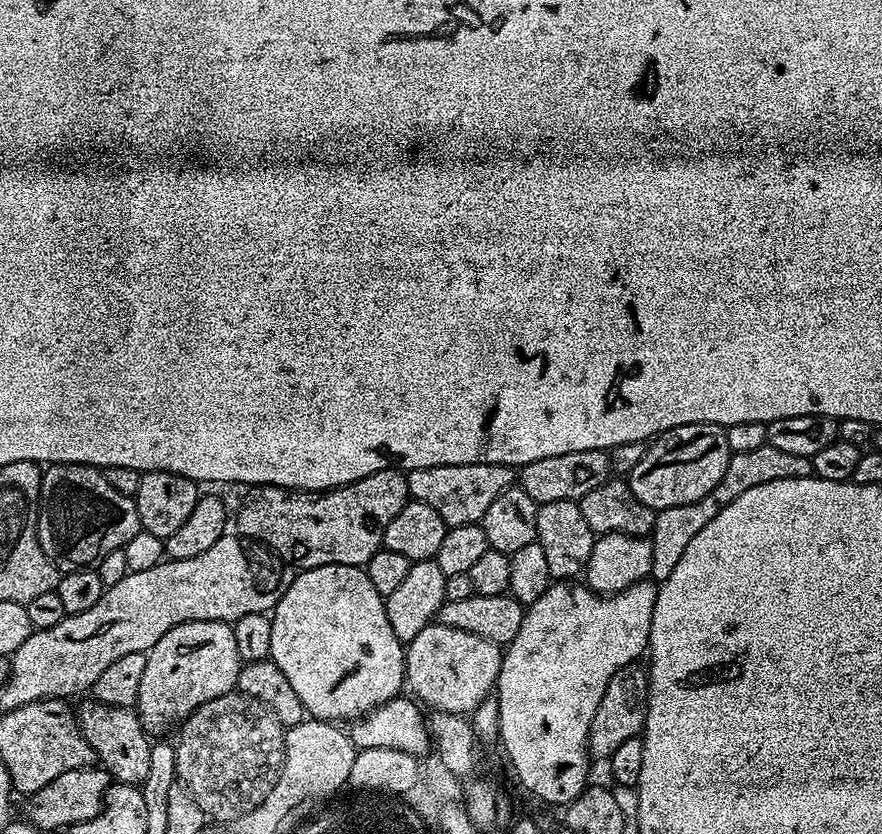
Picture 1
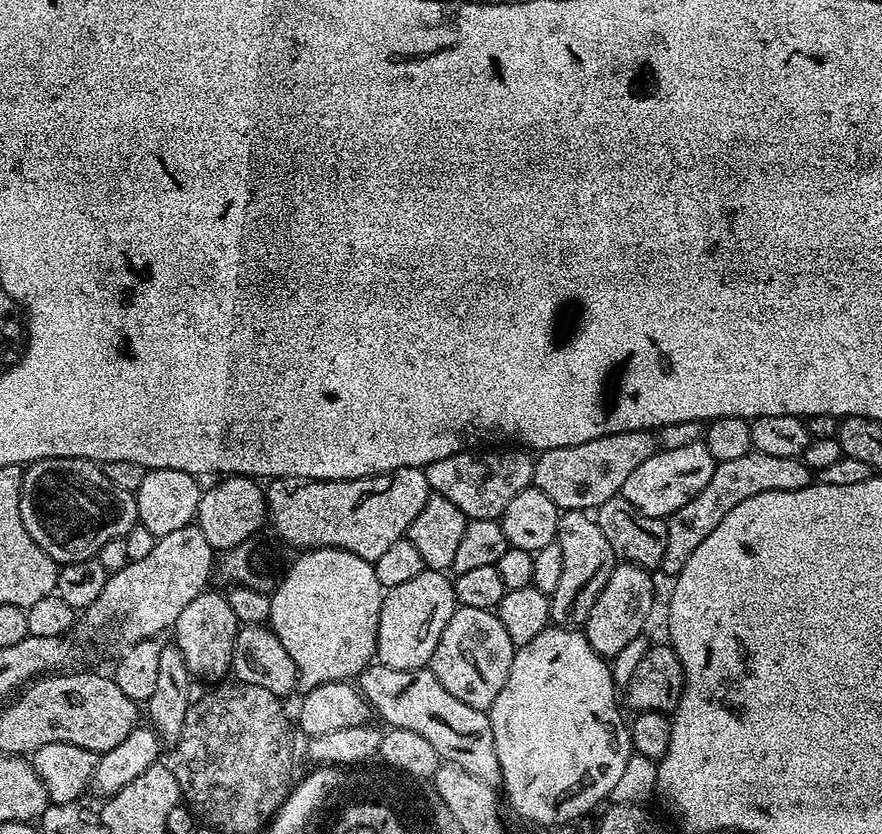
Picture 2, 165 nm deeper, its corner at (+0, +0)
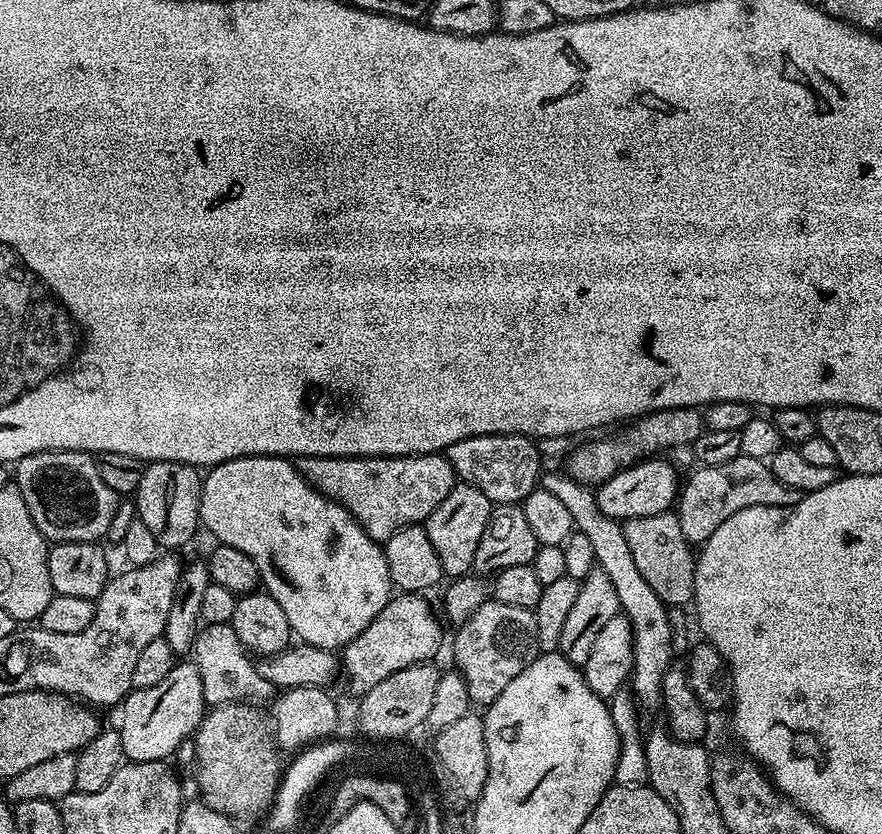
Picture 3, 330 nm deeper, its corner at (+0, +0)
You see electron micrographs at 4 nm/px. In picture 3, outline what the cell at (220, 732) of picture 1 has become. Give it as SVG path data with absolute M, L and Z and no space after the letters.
M248 702L211 707L194 733L194 779L204 786L205 804L225 815L264 808L276 784L276 762L270 752L275 741L267 717Z

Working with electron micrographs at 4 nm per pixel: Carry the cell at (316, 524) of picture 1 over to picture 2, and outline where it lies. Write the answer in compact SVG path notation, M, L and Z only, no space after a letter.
M399 468L361 480L300 480L277 476L264 488L266 520L296 550L341 548L375 562L389 546L405 539L410 522L426 506L430 489L423 468Z

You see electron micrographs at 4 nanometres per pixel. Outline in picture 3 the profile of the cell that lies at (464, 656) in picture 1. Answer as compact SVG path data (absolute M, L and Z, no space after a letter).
M489 598L455 632L456 641L452 644L455 667L466 682L468 700L481 706L493 704L498 694L502 694L502 690L506 690L506 686L510 686L510 682L514 682L538 655L536 618L522 606L506 605Z

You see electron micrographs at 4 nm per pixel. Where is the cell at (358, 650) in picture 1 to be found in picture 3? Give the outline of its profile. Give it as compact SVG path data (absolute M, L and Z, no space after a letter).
M243 456L207 469L200 485L200 522L205 529L208 527L209 534L214 538L213 541L234 546L234 550L242 550L242 554L254 558L254 566L258 566L263 591L269 592L274 602L282 606L282 611L286 614L286 622L292 628L295 639L310 646L343 650L351 640L358 638L358 634L362 634L362 630L366 630L366 626L370 626L370 622L374 622L374 618L378 618L378 614L382 614L382 610L394 595L383 547L365 534L359 522L341 504L324 496L316 488L312 488L306 482L306 478L302 478L302 474L291 459L282 456Z

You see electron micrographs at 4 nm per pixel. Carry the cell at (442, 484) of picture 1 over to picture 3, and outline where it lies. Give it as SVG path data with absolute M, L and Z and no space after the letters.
M494 434L493 436L475 436L474 438L462 438L462 442L454 442L446 450L450 466L456 471L457 481L474 486L490 498L493 506L497 504L523 505L524 499L534 491L542 480L542 452L537 441L530 436L515 436L514 434Z

